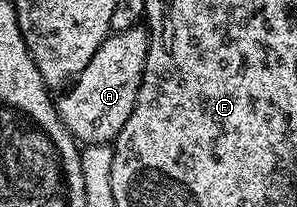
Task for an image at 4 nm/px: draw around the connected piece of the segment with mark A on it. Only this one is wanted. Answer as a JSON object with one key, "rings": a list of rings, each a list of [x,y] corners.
{"rings":[[[143,25],[112,31],[97,53],[93,53],[93,61],[89,61],[79,78],[74,80],[70,88],[71,96],[59,107],[59,116],[80,144],[110,144],[119,136],[125,121],[129,121],[129,113],[133,113],[133,105],[141,89],[146,56],[147,28]]]}

